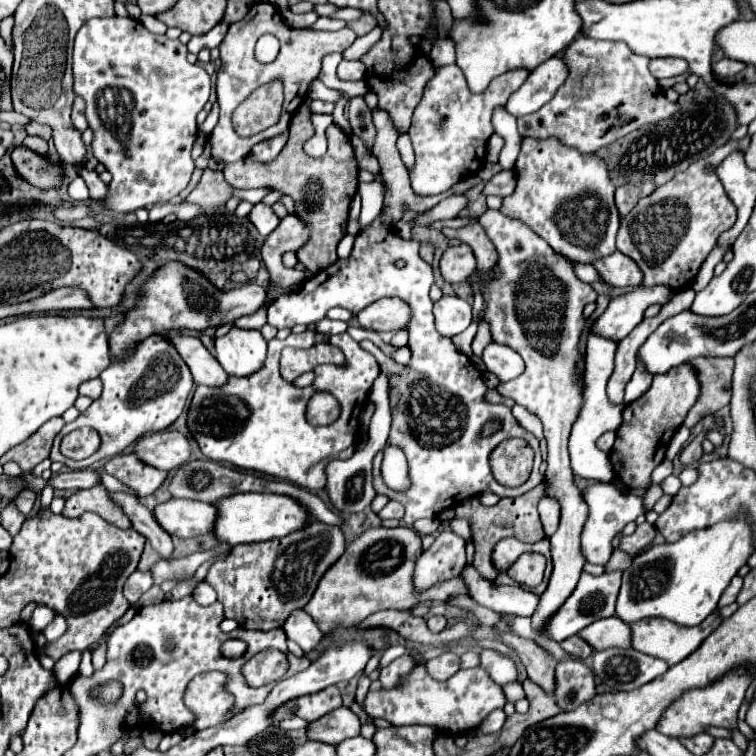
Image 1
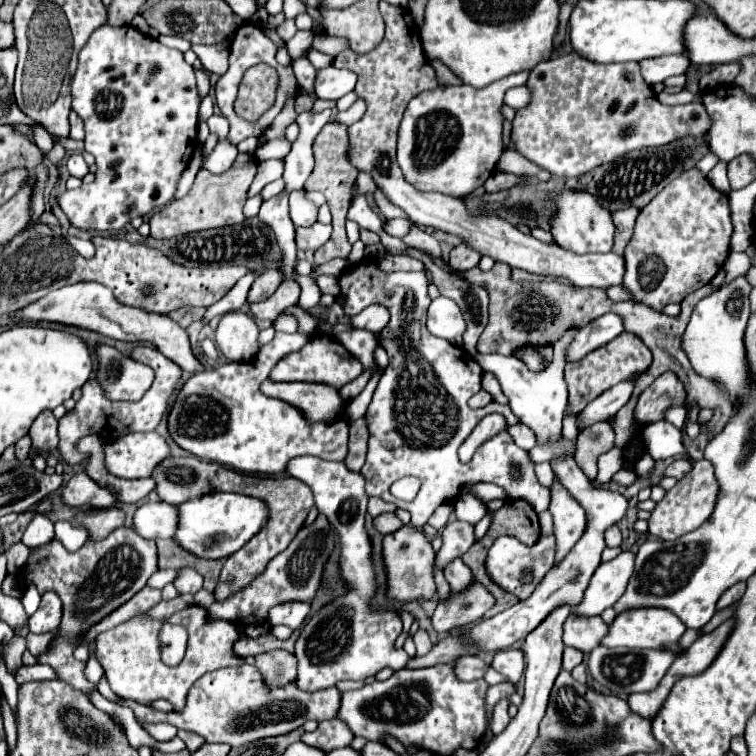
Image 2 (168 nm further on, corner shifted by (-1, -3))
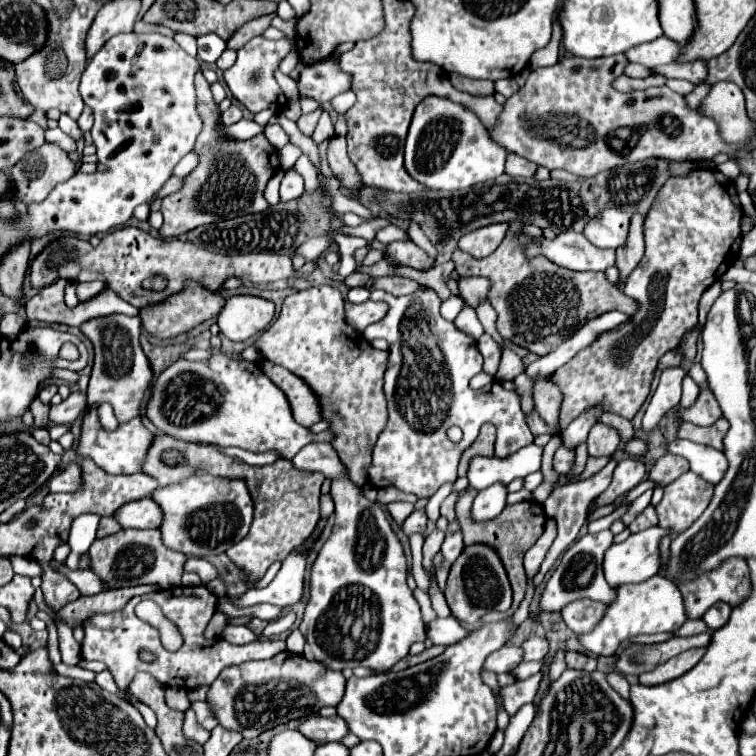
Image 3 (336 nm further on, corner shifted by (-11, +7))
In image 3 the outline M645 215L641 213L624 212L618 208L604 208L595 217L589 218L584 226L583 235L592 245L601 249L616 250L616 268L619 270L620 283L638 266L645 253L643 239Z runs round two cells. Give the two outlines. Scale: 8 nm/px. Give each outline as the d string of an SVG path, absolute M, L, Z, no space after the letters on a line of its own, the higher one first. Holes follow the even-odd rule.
M604 208L595 217L589 218L583 235L596 247L617 250L626 241L629 224L629 212L618 208Z
M641 213L630 214L630 224L624 245L616 250L616 268L619 270L620 283L638 266L645 253L643 239L645 215Z

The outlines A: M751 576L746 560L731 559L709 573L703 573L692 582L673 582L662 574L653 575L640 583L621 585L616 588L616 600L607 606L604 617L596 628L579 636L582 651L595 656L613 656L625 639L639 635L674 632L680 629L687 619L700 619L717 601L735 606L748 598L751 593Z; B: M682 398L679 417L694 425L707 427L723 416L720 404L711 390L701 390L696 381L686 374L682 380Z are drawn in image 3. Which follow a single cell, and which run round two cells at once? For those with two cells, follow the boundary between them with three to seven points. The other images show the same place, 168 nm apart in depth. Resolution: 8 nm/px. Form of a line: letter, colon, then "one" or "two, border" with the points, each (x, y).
A: two, border (676, 583), (683, 597), (683, 604), (688, 618)
B: two, border (701, 390), (693, 405), (688, 408), (680, 408)

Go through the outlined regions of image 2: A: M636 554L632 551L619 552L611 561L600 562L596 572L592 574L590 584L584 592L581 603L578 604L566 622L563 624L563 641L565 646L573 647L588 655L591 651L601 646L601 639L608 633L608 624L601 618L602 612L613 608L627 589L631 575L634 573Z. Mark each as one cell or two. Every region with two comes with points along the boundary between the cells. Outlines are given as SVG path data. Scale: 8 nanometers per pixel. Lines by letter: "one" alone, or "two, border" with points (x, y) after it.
A: two, border (572, 611), (587, 617), (600, 616)

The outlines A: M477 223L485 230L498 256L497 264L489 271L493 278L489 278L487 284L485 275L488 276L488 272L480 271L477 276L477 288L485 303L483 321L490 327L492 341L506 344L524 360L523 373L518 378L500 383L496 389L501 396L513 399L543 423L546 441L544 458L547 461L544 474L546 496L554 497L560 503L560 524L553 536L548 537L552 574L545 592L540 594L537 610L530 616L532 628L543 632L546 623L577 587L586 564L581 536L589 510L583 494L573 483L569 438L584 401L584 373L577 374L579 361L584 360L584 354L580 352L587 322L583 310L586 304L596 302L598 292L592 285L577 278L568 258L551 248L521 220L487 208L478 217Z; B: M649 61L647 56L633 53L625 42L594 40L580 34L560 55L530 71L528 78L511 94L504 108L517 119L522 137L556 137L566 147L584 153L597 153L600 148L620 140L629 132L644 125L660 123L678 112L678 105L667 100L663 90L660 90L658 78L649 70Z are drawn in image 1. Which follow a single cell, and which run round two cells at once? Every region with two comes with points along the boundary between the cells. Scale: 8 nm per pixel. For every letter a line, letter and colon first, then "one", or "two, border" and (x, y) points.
A: one
B: two, border (561, 54), (567, 67), (566, 79), (551, 99), (539, 109), (521, 115), (517, 119)

